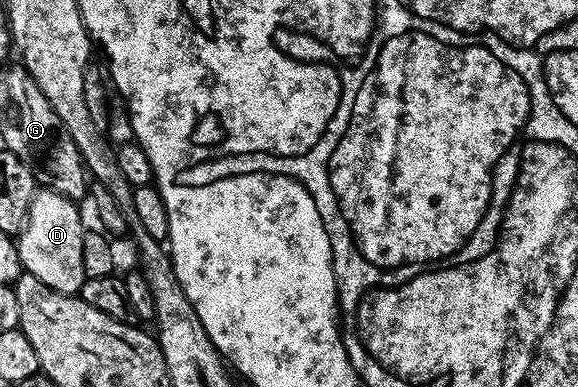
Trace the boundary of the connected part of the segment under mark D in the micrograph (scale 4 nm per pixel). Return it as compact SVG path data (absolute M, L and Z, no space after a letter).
M40 188L33 196L28 219L17 239L17 250L24 272L35 275L49 289L61 294L78 294L86 279L82 253L85 226L77 208L78 204L65 196Z

